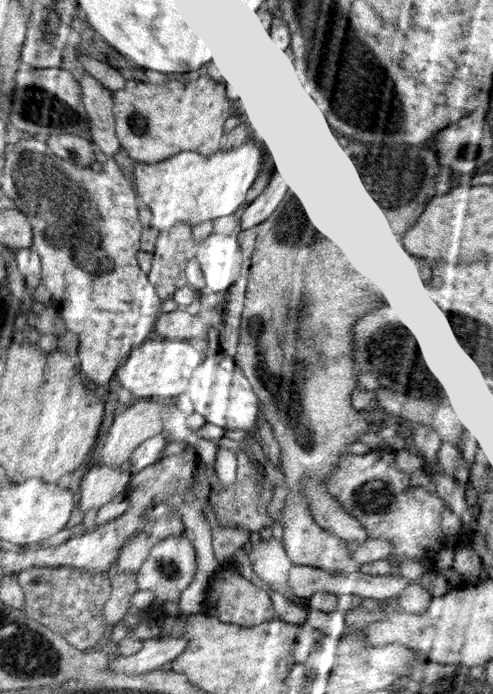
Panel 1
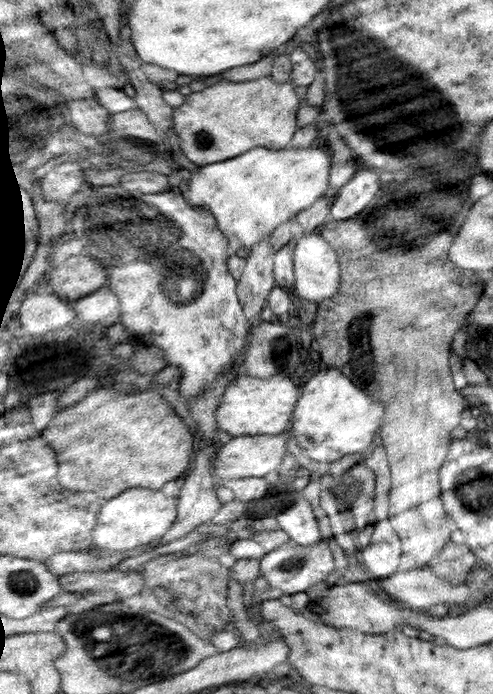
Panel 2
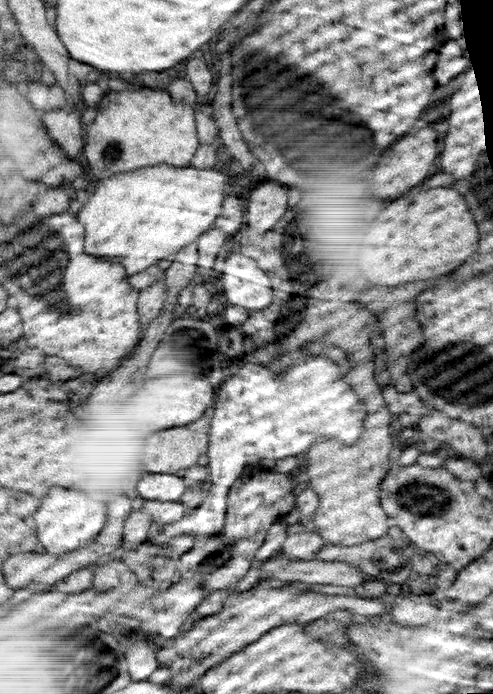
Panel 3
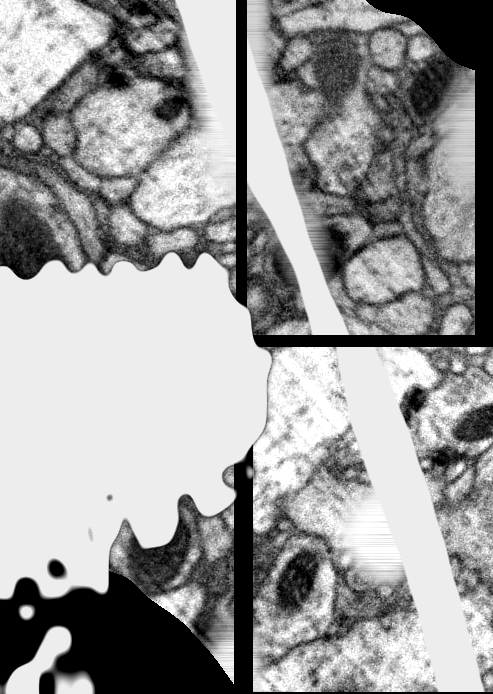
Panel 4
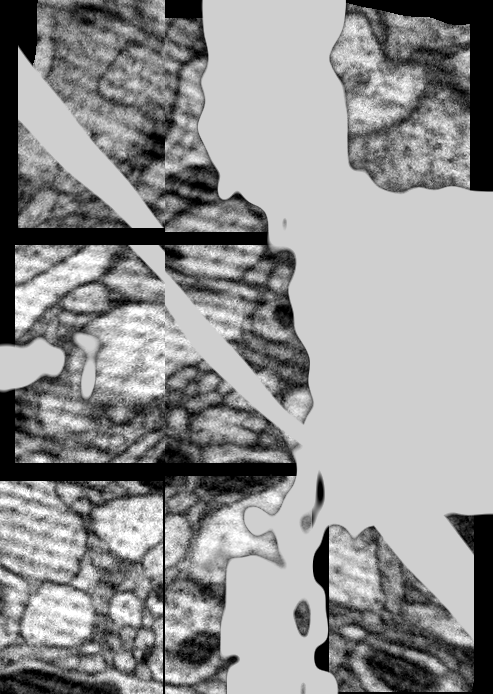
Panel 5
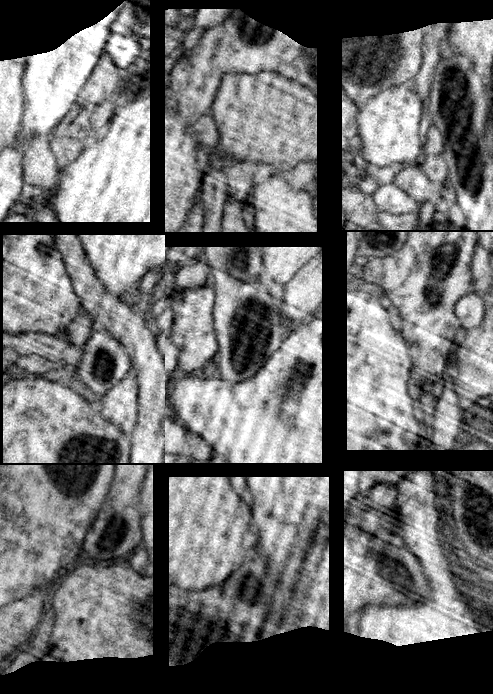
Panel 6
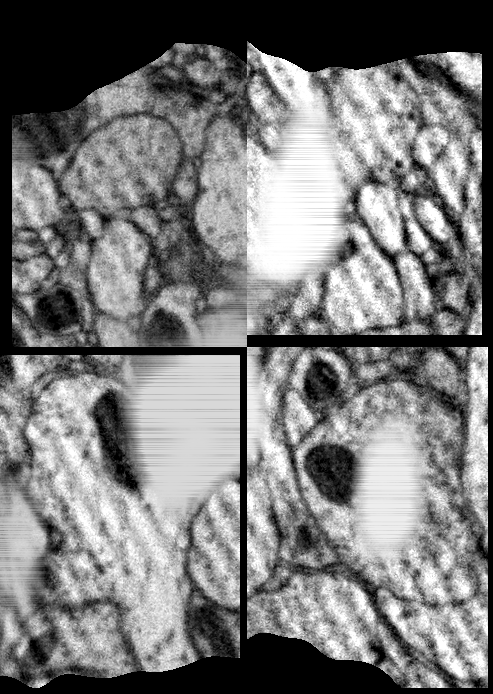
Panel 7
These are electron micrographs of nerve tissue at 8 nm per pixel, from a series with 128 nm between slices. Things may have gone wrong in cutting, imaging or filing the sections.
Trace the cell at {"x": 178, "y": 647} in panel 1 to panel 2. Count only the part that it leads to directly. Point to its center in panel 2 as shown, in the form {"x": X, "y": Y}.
{"x": 219, "y": 669}

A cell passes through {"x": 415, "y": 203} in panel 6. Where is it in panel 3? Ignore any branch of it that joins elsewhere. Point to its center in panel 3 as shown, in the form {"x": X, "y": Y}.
{"x": 156, "y": 487}

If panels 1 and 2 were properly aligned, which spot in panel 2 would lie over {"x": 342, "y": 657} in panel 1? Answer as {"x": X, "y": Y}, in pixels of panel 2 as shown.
{"x": 455, "y": 672}

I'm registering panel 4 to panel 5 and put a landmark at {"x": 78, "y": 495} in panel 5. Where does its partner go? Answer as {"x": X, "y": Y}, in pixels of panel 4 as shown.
{"x": 412, "y": 203}

